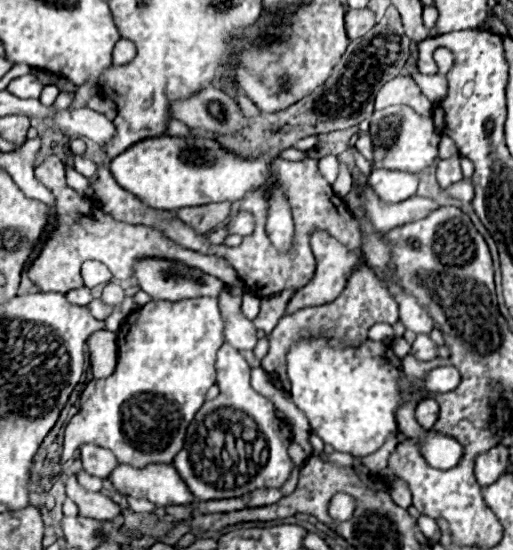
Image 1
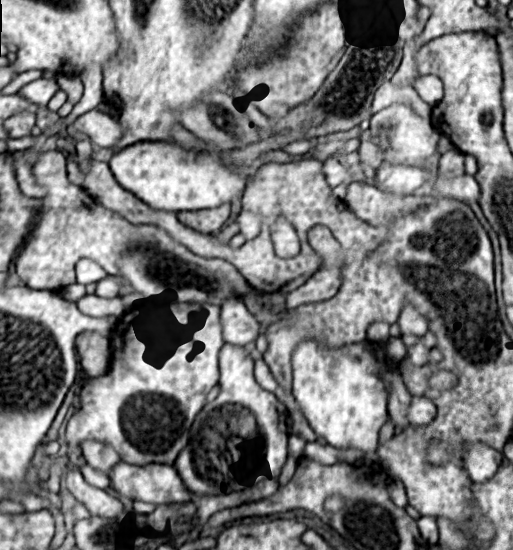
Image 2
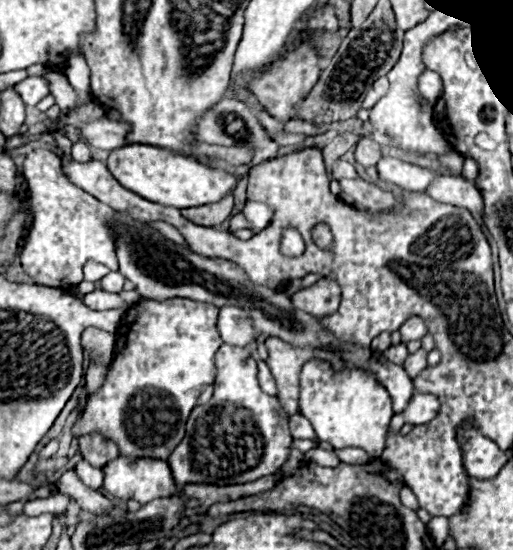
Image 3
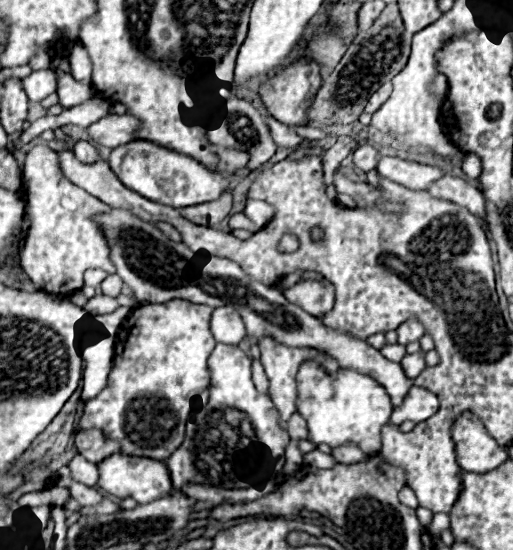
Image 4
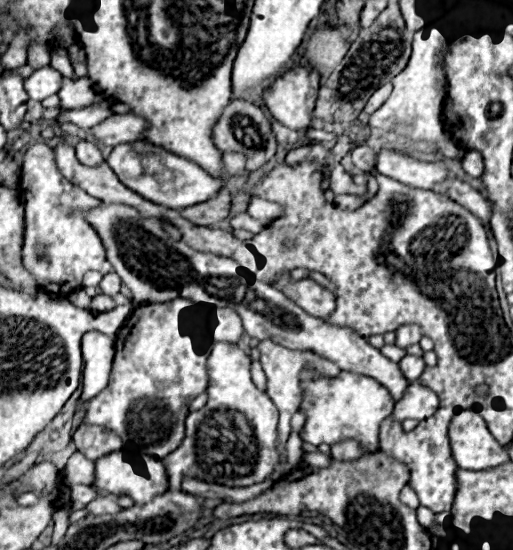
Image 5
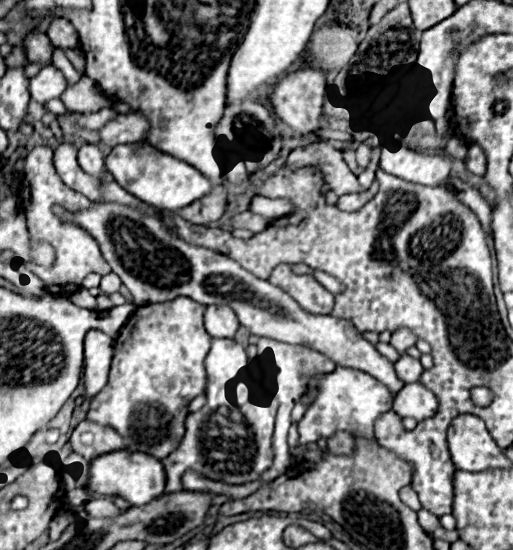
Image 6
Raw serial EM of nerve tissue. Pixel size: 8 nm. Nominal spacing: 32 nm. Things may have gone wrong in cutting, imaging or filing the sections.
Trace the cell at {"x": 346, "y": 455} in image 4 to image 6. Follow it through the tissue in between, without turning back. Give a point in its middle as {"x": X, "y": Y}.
{"x": 343, "y": 444}

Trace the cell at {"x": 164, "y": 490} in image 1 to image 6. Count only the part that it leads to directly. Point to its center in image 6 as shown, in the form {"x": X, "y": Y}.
{"x": 141, "y": 480}

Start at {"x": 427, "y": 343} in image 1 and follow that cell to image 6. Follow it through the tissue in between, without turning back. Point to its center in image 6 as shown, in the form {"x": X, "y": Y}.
{"x": 408, "y": 370}

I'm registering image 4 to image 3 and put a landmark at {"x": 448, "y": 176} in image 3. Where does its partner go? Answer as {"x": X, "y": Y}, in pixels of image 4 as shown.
{"x": 448, "y": 175}

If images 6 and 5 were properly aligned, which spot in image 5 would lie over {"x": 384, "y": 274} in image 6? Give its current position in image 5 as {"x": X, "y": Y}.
{"x": 386, "y": 276}

